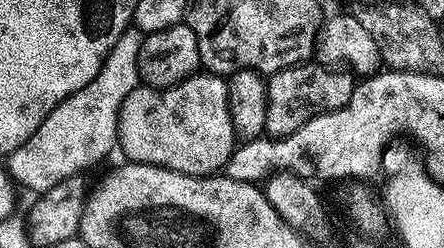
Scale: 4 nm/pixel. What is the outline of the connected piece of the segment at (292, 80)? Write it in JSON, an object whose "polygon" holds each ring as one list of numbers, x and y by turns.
{"polygon":[[300,64,278,70,266,79,266,133,272,138,284,138,286,134,297,132,301,124,313,120,313,116,333,112,349,104,349,96,353,96,356,81,356,75,346,69,328,68,318,64]]}

